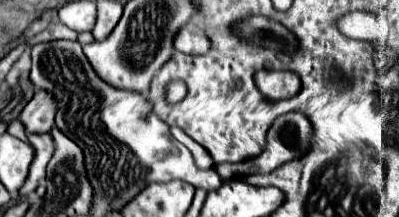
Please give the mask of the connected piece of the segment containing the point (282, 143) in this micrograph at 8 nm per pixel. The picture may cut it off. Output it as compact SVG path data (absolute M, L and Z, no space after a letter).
M299 111L295 113L287 113L287 115L281 115L279 119L275 119L275 123L269 127L267 131L267 145L263 149L261 155L253 157L253 159L247 159L247 161L241 161L241 163L221 163L221 165L215 165L215 171L219 173L219 177L223 181L227 179L233 179L237 175L251 175L251 173L269 173L273 169L277 169L279 165L287 163L287 161L293 161L297 157L303 157L311 147L311 123L307 119L303 119L303 115L299 115Z

